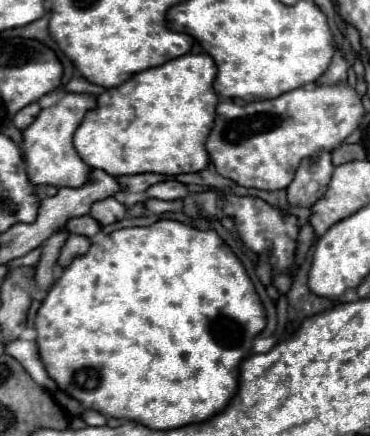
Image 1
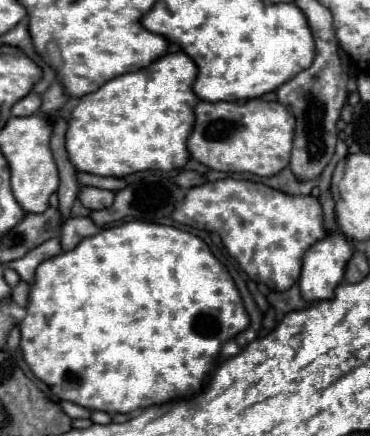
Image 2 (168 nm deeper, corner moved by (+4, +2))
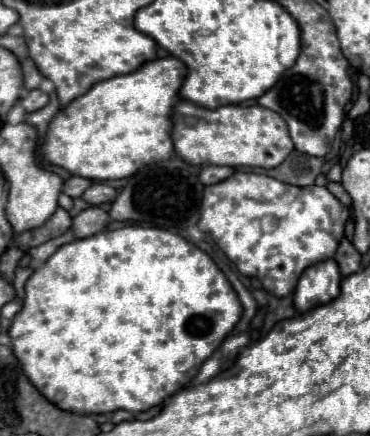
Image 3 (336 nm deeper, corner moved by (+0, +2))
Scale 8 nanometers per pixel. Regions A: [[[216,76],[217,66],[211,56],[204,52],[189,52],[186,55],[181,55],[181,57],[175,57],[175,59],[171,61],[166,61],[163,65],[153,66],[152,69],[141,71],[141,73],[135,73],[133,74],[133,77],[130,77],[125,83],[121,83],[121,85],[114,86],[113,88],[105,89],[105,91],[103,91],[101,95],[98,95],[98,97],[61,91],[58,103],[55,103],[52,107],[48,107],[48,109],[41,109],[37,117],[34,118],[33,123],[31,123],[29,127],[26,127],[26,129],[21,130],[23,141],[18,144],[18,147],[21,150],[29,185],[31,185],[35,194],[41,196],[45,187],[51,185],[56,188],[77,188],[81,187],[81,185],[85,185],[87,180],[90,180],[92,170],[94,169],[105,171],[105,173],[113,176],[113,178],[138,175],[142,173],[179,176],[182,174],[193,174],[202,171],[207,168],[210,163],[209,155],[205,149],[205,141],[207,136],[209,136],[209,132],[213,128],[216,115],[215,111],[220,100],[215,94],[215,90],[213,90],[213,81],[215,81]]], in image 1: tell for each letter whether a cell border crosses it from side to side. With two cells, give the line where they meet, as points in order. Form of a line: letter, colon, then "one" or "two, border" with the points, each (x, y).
A: two, border (96, 97), (94, 106), (84, 115), (72, 135), (74, 150), (91, 170)

